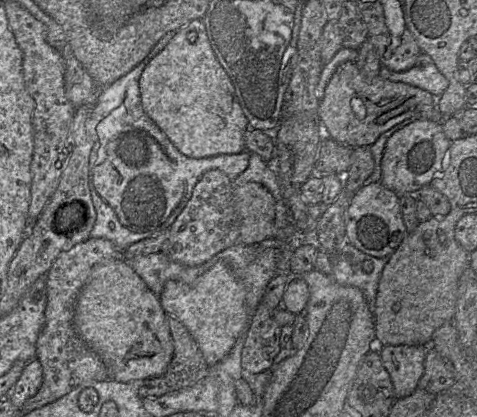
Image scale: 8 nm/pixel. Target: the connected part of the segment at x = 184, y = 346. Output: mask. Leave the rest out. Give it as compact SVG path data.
M170 315L166 316L166 320L173 341L174 354L162 376L144 380L137 392L140 398L159 397L193 386L208 374L208 366L187 329Z

